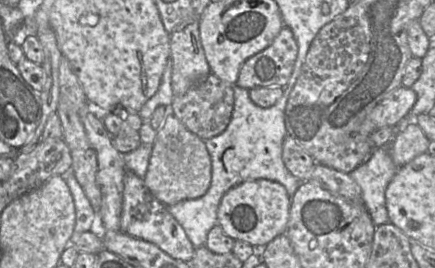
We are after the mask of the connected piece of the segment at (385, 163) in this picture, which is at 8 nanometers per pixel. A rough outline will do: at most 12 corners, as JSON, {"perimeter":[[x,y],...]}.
{"perimeter":[[389,145],[349,173],[375,226],[389,222],[385,191],[397,170]]}

